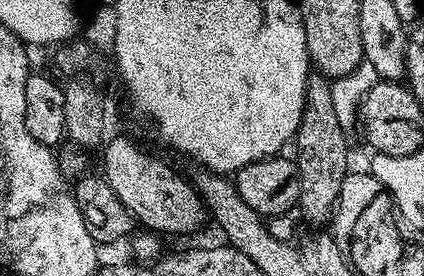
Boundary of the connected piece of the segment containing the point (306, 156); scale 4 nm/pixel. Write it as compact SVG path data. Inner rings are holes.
M319 74L309 75L304 95L302 122L294 137L294 148L296 144L294 159L300 183L298 212L301 212L310 223L316 224L312 226L327 225L336 210L336 200L340 197L342 182L350 171L348 135L342 123L338 122L328 77Z

